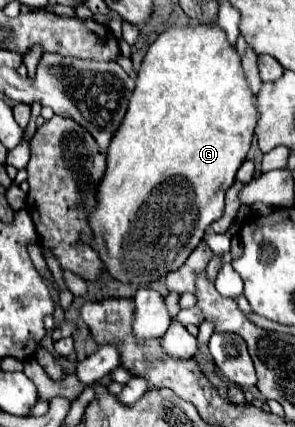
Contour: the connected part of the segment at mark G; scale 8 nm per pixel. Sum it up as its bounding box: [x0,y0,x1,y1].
[83,26,257,286]

